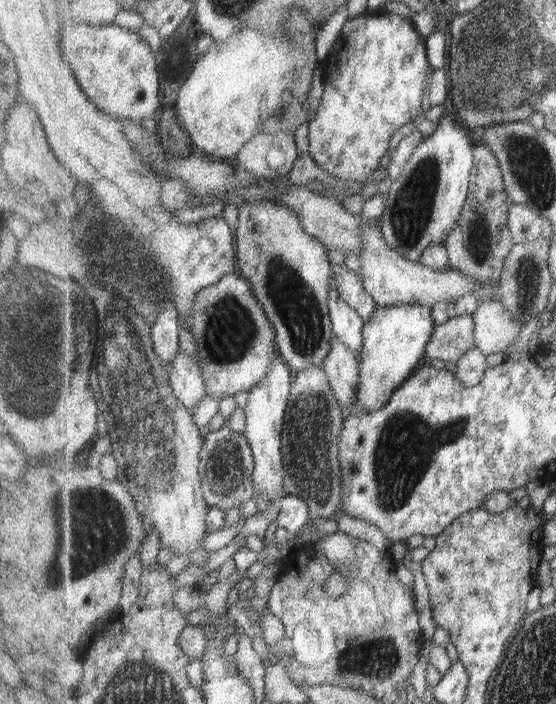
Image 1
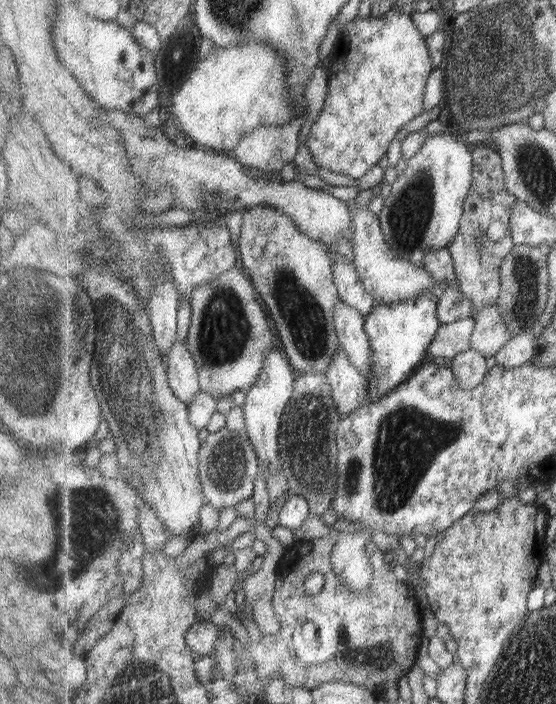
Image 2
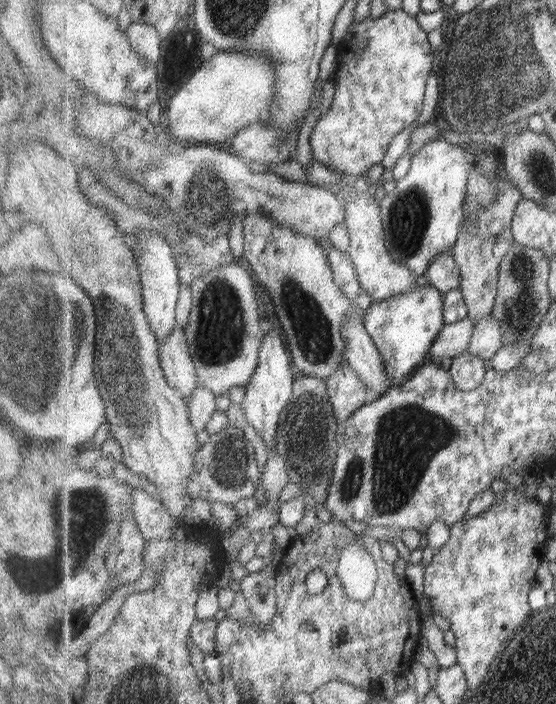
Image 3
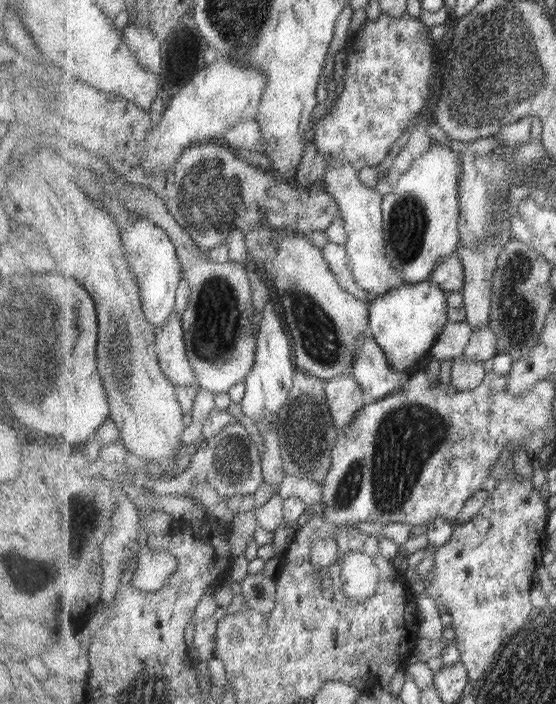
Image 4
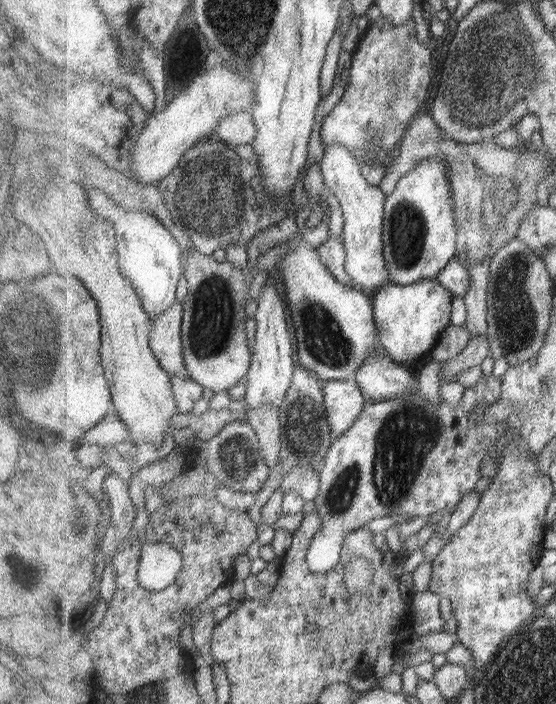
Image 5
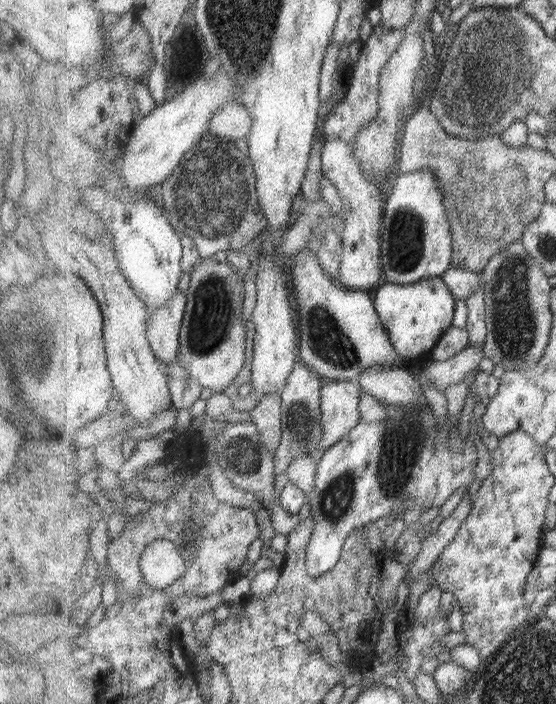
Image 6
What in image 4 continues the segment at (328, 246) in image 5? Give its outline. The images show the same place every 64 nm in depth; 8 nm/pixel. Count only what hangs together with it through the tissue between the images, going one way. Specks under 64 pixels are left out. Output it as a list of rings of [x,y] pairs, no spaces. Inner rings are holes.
[[[329,242],[322,250],[327,264],[330,265],[330,269],[334,272],[339,284],[341,284],[347,292],[354,294],[363,302],[369,303],[375,299],[364,288],[361,288],[356,278],[353,277],[353,272],[351,272],[351,268],[349,268],[348,251],[345,244],[339,245]]]

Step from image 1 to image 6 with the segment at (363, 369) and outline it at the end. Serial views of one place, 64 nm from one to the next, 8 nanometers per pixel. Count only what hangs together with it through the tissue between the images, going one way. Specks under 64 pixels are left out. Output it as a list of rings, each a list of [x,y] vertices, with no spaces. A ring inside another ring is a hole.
[[[431,277],[421,279],[415,284],[393,284],[384,281],[376,290],[374,303],[376,311],[383,322],[383,327],[391,333],[391,345],[399,353],[405,363],[408,361],[417,361],[425,354],[431,354],[437,344],[442,340],[443,334],[453,327],[454,312],[456,309],[457,299],[454,293],[445,284],[441,277]]]

